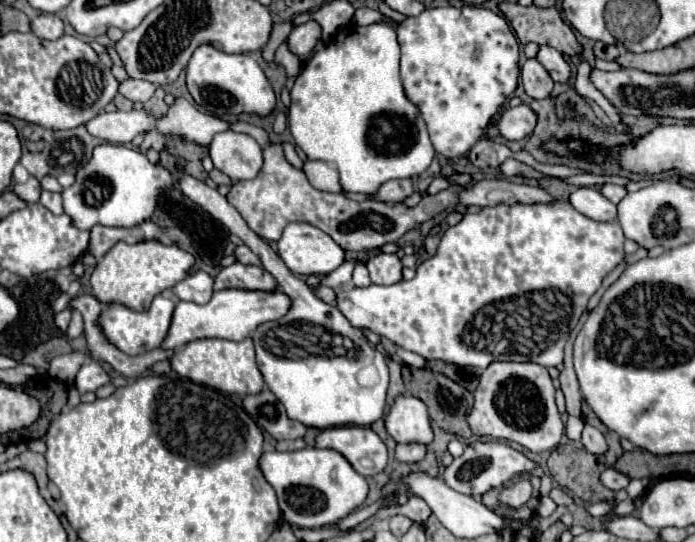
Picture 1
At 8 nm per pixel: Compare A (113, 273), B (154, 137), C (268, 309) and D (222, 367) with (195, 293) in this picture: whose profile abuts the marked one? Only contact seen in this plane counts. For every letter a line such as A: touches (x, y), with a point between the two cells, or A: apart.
A: touches (180, 280)
B: apart
C: touches (194, 302)
D: apart

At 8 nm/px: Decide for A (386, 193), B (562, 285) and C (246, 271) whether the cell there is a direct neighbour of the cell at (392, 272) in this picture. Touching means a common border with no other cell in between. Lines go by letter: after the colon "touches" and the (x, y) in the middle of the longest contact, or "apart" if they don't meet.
A: apart
B: touches (386, 284)
C: apart

